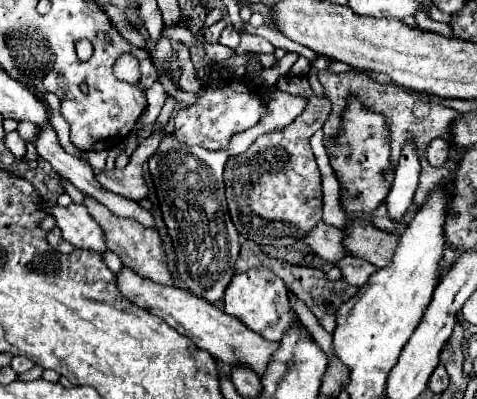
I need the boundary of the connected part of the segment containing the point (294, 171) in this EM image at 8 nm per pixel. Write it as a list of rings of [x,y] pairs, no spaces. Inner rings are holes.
[[[282,76],[276,88],[306,98],[304,110],[284,130],[260,136],[244,154],[230,156],[224,168],[232,222],[244,240],[254,240],[260,246],[290,246],[300,242],[316,228],[322,216],[322,176],[310,148],[310,136],[324,126],[332,104],[310,88],[306,76]]]

